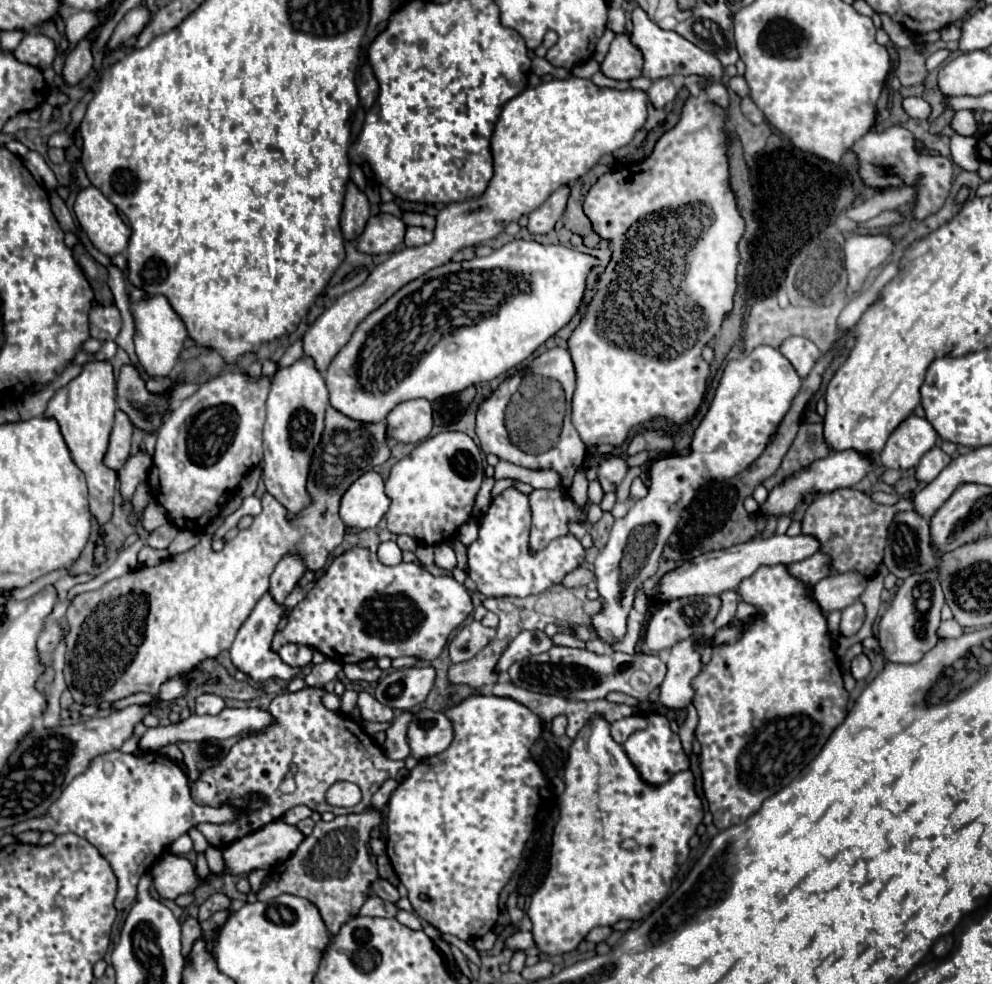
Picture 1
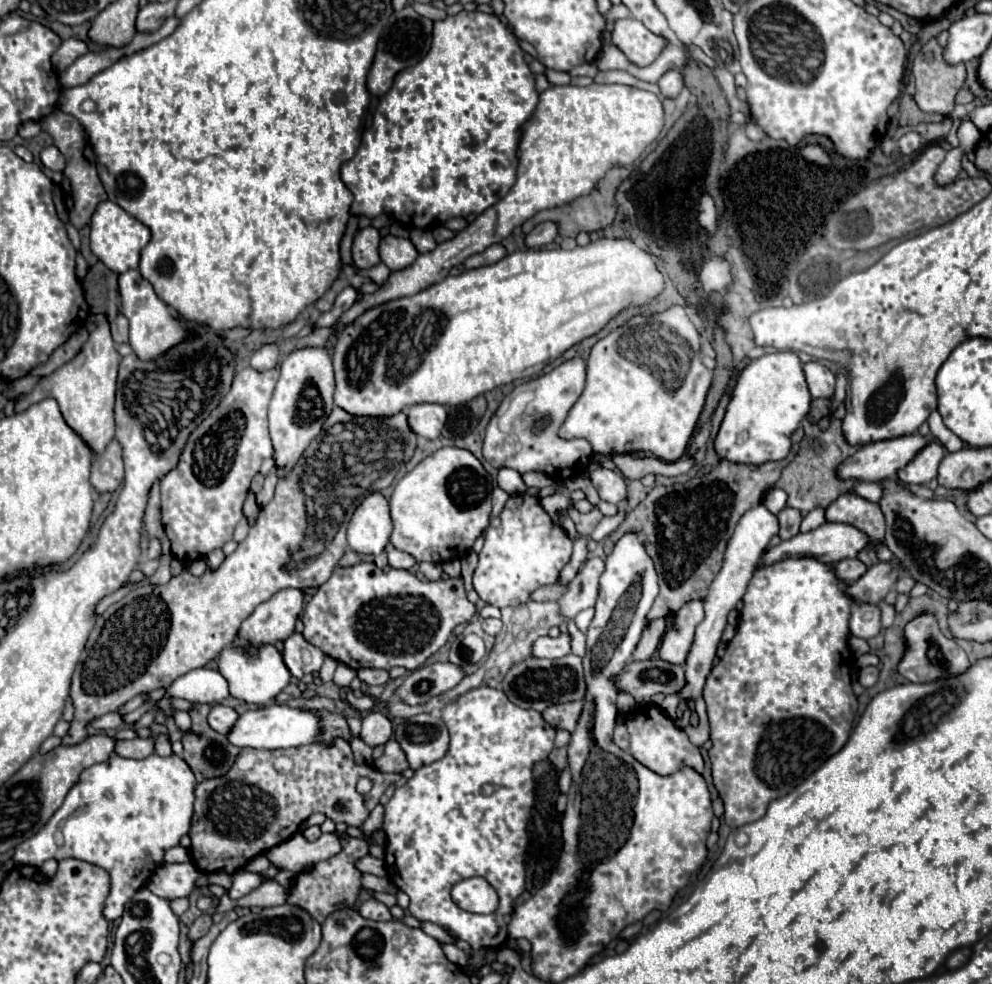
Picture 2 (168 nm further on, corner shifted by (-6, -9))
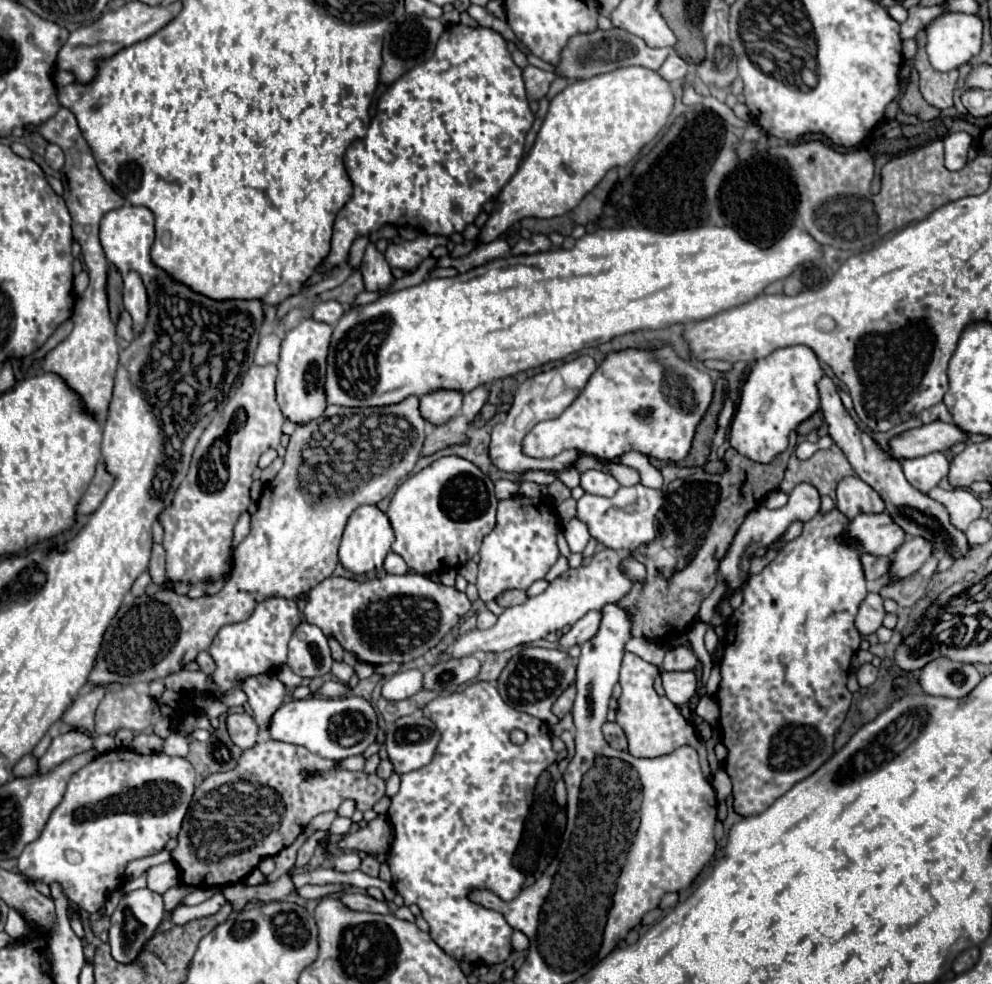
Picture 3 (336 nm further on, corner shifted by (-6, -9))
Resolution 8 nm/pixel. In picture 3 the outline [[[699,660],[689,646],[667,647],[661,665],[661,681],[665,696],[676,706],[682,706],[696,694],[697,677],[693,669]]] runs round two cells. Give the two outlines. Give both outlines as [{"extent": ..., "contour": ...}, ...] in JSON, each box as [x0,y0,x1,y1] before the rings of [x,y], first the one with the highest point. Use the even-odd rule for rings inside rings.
[{"extent":[661,646,699,672],"contour":[[[689,646],[667,647],[661,670],[669,672],[692,671],[699,660]]]},{"extent":[660,670,697,706],"contour":[[[661,670],[660,675],[665,696],[676,706],[687,704],[691,697],[696,694],[697,677],[694,670],[680,672]]]}]

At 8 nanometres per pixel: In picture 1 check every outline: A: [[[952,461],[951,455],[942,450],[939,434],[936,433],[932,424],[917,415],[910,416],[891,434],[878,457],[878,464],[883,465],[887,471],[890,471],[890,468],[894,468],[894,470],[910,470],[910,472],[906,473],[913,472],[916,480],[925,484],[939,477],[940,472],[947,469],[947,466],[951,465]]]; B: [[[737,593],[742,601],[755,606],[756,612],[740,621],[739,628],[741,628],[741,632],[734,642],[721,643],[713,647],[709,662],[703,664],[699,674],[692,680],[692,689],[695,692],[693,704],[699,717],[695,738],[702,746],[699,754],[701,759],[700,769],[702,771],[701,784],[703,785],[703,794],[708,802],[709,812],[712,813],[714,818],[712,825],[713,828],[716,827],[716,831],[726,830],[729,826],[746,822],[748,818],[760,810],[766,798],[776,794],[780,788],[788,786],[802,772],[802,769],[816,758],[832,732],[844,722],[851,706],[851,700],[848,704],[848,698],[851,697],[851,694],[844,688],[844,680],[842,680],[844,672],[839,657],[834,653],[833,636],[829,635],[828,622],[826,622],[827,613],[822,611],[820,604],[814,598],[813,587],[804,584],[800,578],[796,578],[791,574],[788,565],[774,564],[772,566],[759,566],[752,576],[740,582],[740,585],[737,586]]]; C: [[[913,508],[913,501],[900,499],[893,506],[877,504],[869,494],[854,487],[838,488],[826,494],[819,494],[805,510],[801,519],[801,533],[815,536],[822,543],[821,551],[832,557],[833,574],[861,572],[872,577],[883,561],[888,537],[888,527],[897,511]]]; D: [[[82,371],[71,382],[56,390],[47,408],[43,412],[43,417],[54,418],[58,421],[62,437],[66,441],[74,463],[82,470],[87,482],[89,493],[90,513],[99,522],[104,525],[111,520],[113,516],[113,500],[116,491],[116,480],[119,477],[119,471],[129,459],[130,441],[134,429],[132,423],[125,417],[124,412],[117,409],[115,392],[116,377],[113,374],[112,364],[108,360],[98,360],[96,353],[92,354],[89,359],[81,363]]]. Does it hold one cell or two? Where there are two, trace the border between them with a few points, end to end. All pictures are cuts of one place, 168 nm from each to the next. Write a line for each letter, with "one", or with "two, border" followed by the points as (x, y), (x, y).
A: two, border (939, 444), (934, 445), (919, 460), (913, 472)
B: one
C: one
D: two, border (117, 409), (114, 412), (107, 450), (102, 461), (107, 467), (114, 469), (118, 473)

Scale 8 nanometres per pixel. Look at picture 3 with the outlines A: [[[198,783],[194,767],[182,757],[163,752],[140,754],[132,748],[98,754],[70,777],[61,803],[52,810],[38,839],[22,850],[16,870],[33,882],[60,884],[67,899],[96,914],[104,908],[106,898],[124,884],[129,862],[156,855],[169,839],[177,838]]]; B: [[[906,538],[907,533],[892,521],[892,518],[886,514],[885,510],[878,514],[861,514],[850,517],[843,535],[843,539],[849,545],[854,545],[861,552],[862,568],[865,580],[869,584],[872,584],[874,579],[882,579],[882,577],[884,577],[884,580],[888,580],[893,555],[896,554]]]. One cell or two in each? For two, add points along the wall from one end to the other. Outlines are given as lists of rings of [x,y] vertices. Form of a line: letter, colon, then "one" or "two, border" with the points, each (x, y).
A: one
B: two, border (861, 552), (867, 551), (891, 558)

